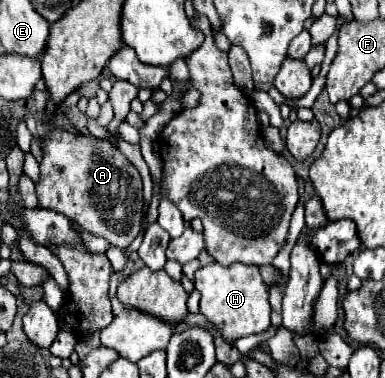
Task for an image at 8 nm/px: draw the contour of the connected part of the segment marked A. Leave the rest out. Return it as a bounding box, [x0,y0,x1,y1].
[36,128,144,248]

